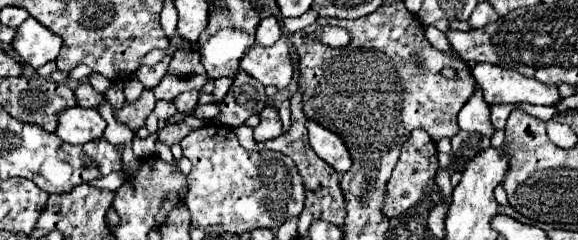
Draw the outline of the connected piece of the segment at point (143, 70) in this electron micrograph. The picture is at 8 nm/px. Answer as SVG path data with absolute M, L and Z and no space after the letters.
M166 55L160 63L156 63L156 65L152 65L152 67L148 67L148 65L142 65L138 71L136 71L136 75L138 75L138 79L144 83L144 87L146 89L150 89L150 87L156 87L160 81L162 81L162 77L166 75L166 69L168 69L168 63L170 63L170 55Z

